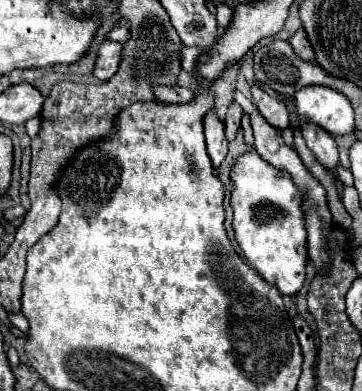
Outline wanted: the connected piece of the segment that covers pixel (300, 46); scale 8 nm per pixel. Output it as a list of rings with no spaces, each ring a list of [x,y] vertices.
[[[298,29],[288,43],[292,45],[292,49],[296,51],[296,55],[298,55],[300,59],[308,61],[308,57],[314,57],[314,51],[312,51],[312,47],[310,47],[306,35],[304,35],[304,29]]]

